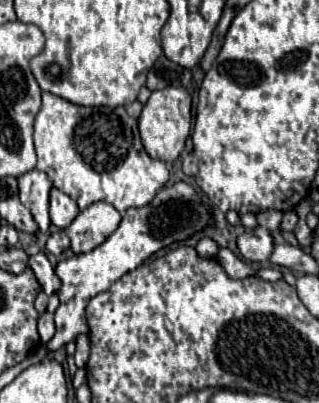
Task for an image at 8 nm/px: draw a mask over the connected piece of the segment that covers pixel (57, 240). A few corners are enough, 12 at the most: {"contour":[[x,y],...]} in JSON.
{"contour":[[54,230],[46,244],[48,252],[60,256],[70,248],[64,230]]}

